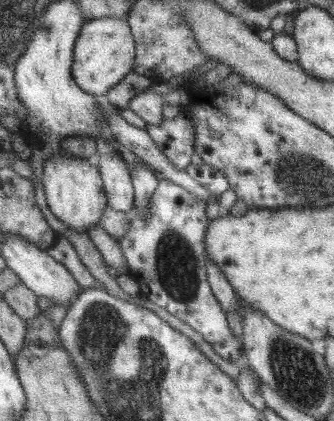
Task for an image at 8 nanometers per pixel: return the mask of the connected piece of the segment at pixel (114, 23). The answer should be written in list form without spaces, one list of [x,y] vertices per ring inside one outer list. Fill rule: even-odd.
[[[93,18],[87,22],[75,46],[77,46],[75,80],[92,95],[105,98],[107,93],[120,85],[128,74],[134,72],[137,44],[128,18]]]

